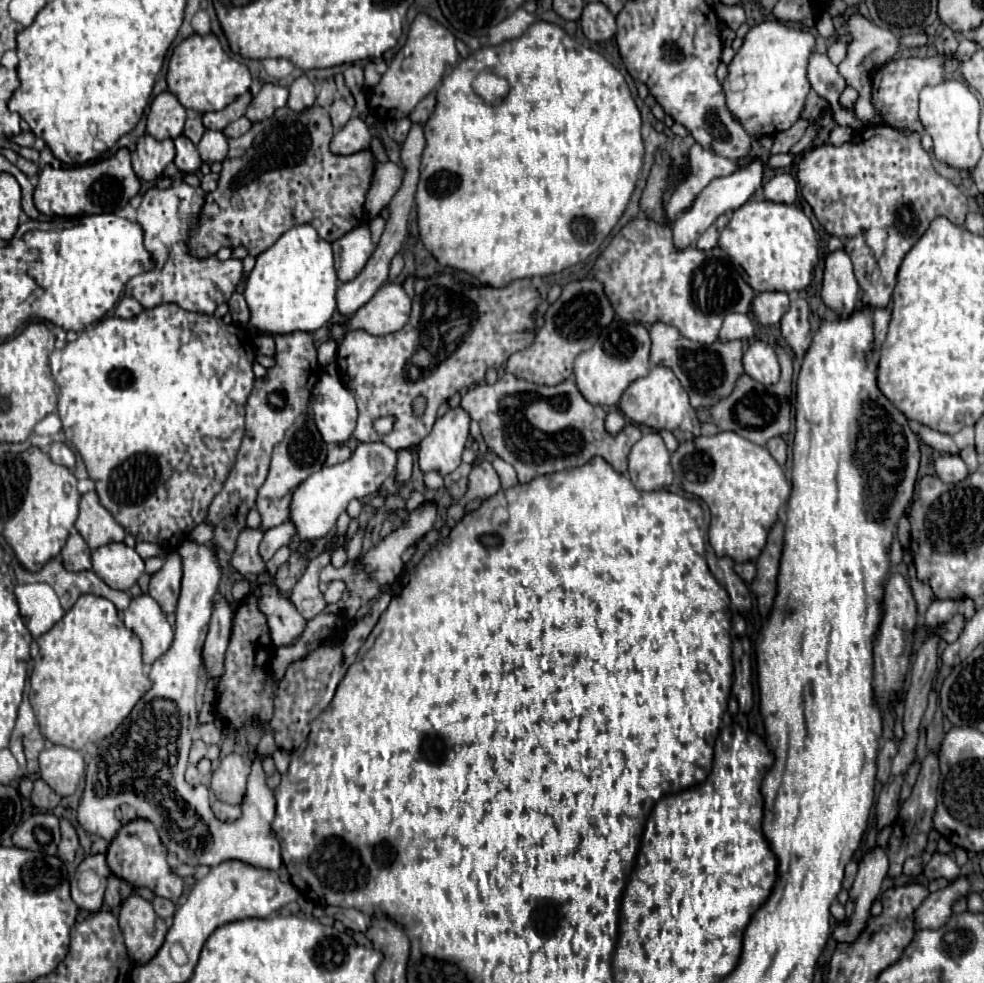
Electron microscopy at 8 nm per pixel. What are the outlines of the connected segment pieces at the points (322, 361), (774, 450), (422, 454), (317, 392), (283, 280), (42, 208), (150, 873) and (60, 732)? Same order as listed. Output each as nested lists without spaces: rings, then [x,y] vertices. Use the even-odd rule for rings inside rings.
[[[329,339],[317,348],[317,359],[320,366],[327,366],[329,362],[336,361],[338,344]]]
[[[771,438],[767,442],[767,450],[771,452],[771,456],[783,466],[787,460],[787,444],[783,442],[783,438]]]
[[[457,406],[435,420],[427,438],[419,444],[419,466],[423,472],[439,470],[443,476],[461,464],[465,438],[469,436],[469,414]]]
[[[320,375],[311,394],[311,410],[327,444],[343,444],[349,440],[357,422],[357,406],[353,394],[343,386],[338,375]]]
[[[301,224],[287,230],[271,248],[257,256],[243,296],[247,300],[251,328],[275,336],[295,330],[315,332],[325,326],[335,312],[337,274],[333,266],[331,244],[321,240],[313,226]]]
[[[127,148],[117,150],[111,158],[99,160],[85,166],[75,168],[53,168],[45,166],[39,172],[39,184],[35,188],[35,206],[43,214],[57,216],[85,216],[85,214],[103,214],[117,212],[133,196],[139,194],[139,178],[131,168],[131,154]]]
[[[133,820],[127,826],[119,830],[119,834],[113,838],[107,850],[107,864],[111,872],[129,882],[131,886],[145,886],[149,888],[155,896],[169,898],[171,902],[179,902],[181,892],[183,892],[183,882],[179,876],[171,874],[171,868],[167,864],[167,848],[157,836],[157,830],[153,828],[151,822],[147,820]]]
[[[83,594],[69,612],[37,640],[39,654],[33,658],[33,674],[29,680],[29,700],[43,736],[53,744],[81,750],[115,732],[127,718],[137,700],[151,688],[141,662],[141,640],[123,626],[117,608],[107,598]]]

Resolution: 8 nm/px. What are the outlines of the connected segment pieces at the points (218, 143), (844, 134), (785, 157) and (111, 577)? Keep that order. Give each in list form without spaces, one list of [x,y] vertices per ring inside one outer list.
[[[205,130],[201,142],[197,144],[197,150],[201,154],[201,160],[207,164],[223,162],[227,156],[227,138],[219,130]]]
[[[837,126],[837,128],[833,128],[833,130],[831,130],[829,142],[831,142],[833,146],[839,146],[839,144],[847,142],[847,140],[851,138],[851,134],[853,134],[853,130],[851,130],[851,128],[841,128],[841,126]]]
[[[791,153],[772,155],[770,156],[766,166],[773,170],[778,168],[784,168],[793,163],[794,159],[795,155]]]
[[[107,544],[91,554],[93,572],[115,590],[129,590],[145,570],[143,558],[135,548],[121,544]]]

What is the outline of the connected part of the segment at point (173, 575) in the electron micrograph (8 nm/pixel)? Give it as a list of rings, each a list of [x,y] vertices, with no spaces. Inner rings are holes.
[[[177,552],[167,554],[163,568],[151,576],[149,582],[149,596],[155,598],[155,602],[161,606],[165,614],[175,612],[179,592],[181,592],[181,578],[183,578],[183,566],[181,556]]]

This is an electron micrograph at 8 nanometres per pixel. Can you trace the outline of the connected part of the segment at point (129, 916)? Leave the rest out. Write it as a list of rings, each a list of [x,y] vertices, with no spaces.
[[[133,892],[121,906],[119,926],[129,958],[135,964],[147,964],[161,948],[167,934],[167,924],[155,914],[151,902]]]

